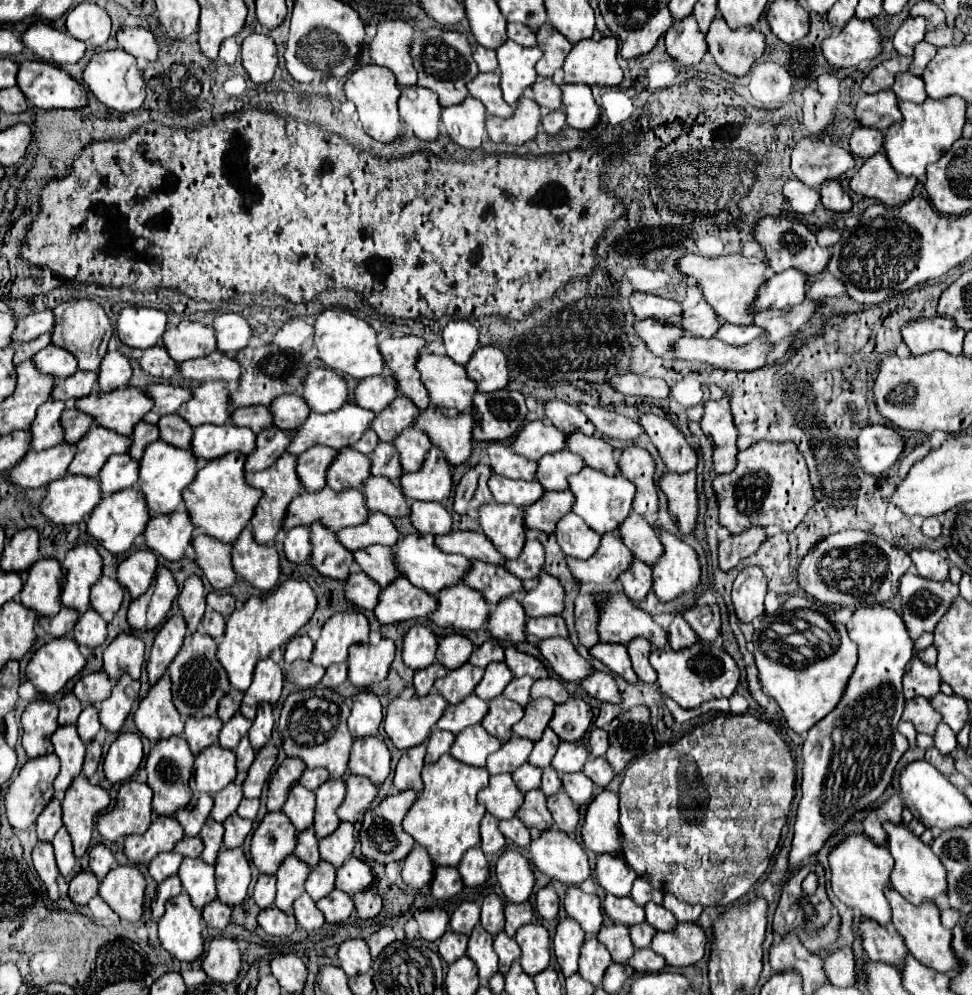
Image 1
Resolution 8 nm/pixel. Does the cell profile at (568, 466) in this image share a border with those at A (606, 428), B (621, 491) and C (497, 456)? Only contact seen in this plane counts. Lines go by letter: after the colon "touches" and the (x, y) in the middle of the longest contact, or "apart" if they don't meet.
A: apart
B: touches (572, 474)
C: touches (535, 470)

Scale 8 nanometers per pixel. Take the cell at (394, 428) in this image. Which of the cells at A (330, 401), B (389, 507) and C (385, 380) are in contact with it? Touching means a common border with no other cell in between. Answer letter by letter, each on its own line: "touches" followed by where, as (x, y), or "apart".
A: apart
B: apart
C: touches (386, 406)

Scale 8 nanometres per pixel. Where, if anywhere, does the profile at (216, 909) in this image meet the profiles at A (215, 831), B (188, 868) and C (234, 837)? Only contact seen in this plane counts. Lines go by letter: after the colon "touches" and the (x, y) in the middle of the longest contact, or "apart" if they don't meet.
A: apart
B: touches (207, 903)
C: apart

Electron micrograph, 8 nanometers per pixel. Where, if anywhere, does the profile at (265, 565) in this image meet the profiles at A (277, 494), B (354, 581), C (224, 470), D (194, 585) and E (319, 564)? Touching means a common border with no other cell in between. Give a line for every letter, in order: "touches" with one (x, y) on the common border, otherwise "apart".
A: touches (255, 540)
B: apart
C: touches (239, 533)
D: apart
E: apart

